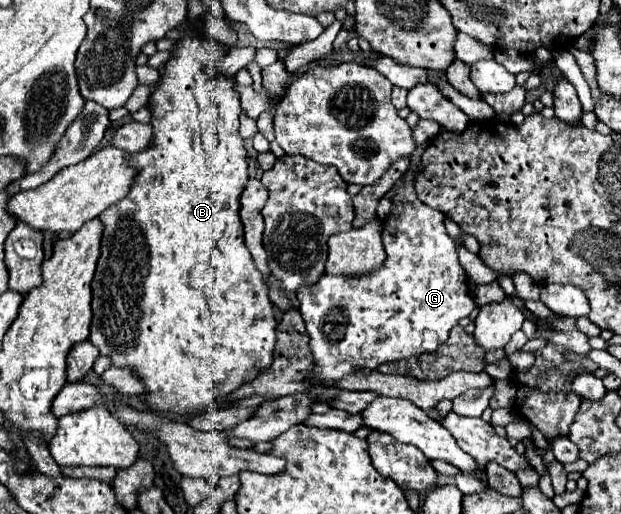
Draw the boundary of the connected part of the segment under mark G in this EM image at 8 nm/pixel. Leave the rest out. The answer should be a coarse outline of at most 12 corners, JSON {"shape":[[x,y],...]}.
{"shape":[[403,176],[367,278],[297,290],[319,382],[431,352],[475,308]]}

